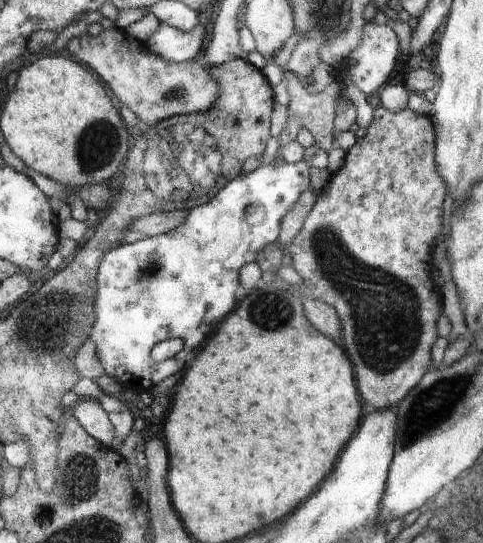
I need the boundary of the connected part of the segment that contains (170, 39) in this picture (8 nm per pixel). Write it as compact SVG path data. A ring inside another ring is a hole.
M160 23L160 27L145 41L145 46L171 62L199 59L204 51L205 24L198 24L191 32Z

